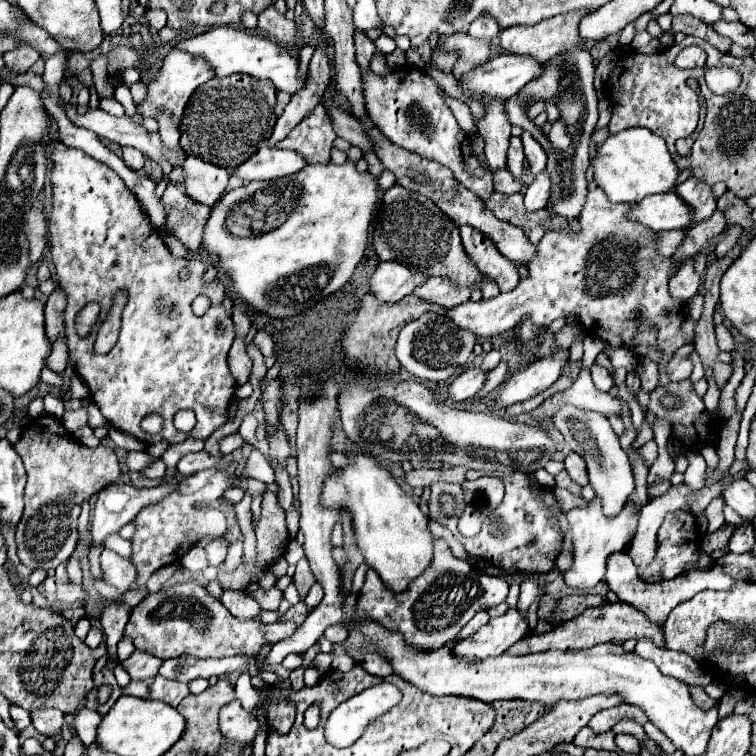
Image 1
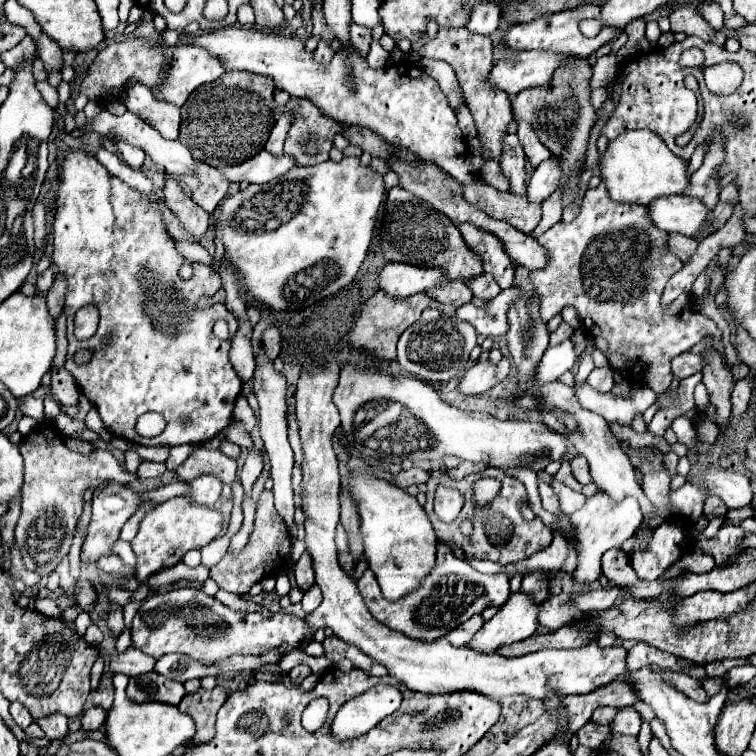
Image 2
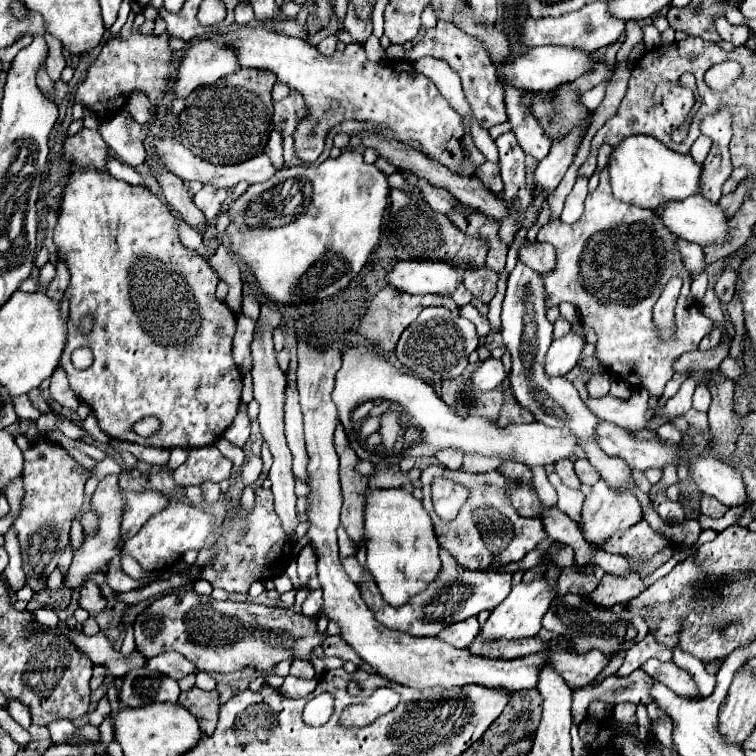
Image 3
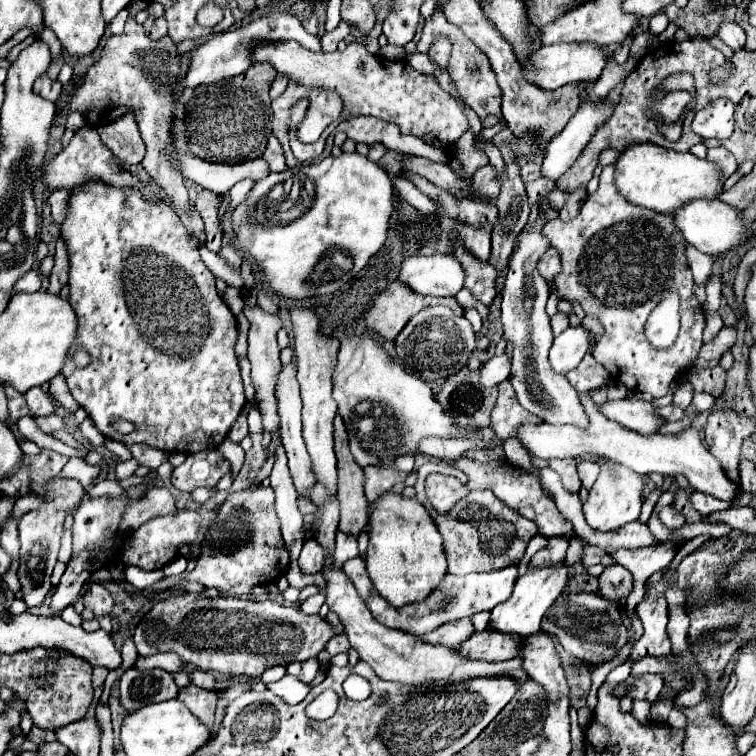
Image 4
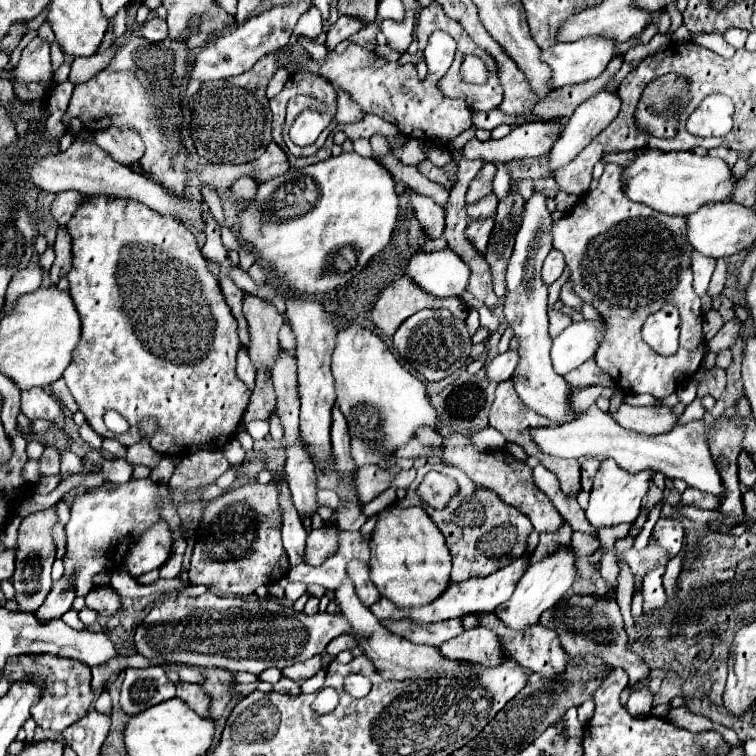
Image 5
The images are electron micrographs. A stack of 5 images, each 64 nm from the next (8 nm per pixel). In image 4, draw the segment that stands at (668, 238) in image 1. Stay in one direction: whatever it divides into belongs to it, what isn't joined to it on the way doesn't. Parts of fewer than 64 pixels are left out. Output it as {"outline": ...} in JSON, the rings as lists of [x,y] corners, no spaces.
{"outline":[[[688,246],[686,248],[686,256],[688,256],[688,266],[694,274],[694,282],[700,284],[700,282],[706,282],[708,276],[710,276],[710,270],[712,270],[712,256],[704,254],[704,252],[698,252],[696,248]]]}

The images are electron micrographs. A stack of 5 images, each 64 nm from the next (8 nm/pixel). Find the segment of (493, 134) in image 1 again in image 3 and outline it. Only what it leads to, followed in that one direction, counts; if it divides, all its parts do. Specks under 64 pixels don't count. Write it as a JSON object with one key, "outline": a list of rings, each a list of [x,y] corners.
{"outline":[[[438,22],[434,30],[428,30],[426,36],[420,42],[416,42],[412,46],[412,50],[406,52],[406,60],[410,60],[410,62],[414,62],[422,56],[446,60],[458,72],[462,86],[464,86],[466,100],[470,104],[470,112],[486,130],[508,120],[506,104],[504,104],[504,88],[500,86],[500,82],[496,78],[496,68],[488,56],[488,50],[484,48],[484,44],[480,40],[476,40],[474,36],[468,36],[464,30],[460,30],[458,26],[454,26],[450,22]]]}

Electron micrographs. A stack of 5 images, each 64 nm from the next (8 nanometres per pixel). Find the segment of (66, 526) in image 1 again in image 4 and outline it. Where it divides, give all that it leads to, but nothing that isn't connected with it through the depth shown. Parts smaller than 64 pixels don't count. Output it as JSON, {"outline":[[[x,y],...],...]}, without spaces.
{"outline":[[[42,448],[40,454],[36,456],[24,456],[24,466],[28,466],[28,474],[30,474],[30,494],[42,500],[36,510],[26,512],[18,520],[18,532],[20,532],[18,576],[20,576],[20,584],[24,592],[24,602],[28,608],[42,604],[46,594],[52,590],[50,576],[56,566],[60,540],[64,534],[64,518],[70,512],[70,508],[76,508],[82,502],[82,496],[84,496],[84,488],[78,480],[60,476],[66,462],[68,462],[66,456],[54,450],[46,450],[46,448]]]}

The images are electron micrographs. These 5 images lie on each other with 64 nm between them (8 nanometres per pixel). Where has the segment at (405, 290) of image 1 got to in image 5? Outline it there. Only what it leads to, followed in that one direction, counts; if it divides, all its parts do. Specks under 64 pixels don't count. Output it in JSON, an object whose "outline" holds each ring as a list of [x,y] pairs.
{"outline":[[[450,248],[440,252],[418,252],[406,266],[406,276],[424,292],[446,298],[460,296],[468,284],[470,268]]]}

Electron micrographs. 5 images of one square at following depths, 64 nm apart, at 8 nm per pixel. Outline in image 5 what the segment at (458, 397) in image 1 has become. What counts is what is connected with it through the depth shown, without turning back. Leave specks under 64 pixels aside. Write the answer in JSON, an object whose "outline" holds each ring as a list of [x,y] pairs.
{"outline":[[[508,350],[504,354],[498,354],[494,360],[490,360],[486,364],[486,378],[490,382],[508,380],[512,376],[516,364],[518,364],[518,352],[516,350]]]}

